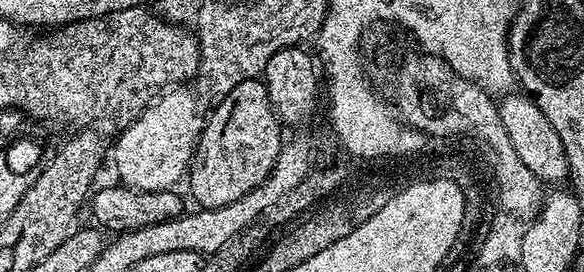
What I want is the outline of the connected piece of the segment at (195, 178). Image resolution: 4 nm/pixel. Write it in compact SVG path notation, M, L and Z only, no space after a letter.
M265 80L236 83L232 91L221 94L219 101L222 102L215 107L214 114L205 118L202 138L188 170L190 193L204 209L236 203L236 199L264 183L284 144L283 126L268 99Z

